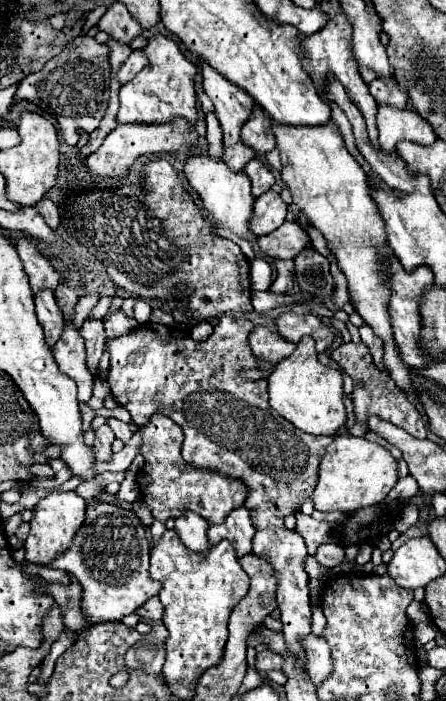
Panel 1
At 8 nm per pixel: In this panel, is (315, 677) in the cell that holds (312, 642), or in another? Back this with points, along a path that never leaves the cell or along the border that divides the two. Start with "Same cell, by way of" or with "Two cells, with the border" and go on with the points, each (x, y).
Same cell, by way of (323, 663)

